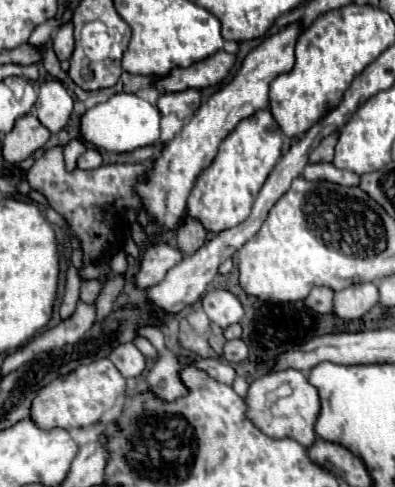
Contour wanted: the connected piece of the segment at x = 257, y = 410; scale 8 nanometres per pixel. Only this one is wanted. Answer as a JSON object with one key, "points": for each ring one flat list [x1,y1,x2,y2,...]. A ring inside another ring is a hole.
{"points":[[276,370,256,378,244,398,248,406,248,420,270,438,296,438,302,446,312,446,316,440,314,422,320,412,320,400,316,388,300,370]]}

